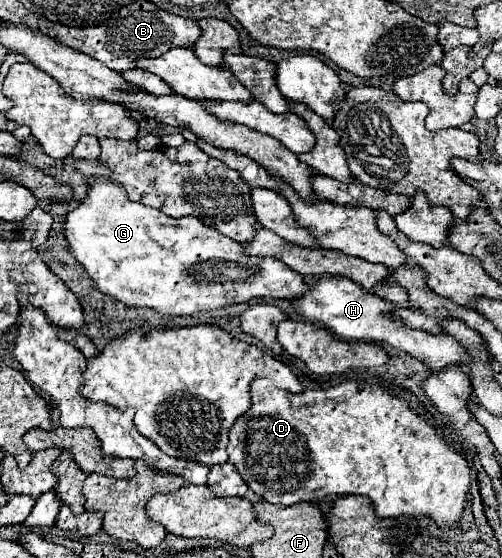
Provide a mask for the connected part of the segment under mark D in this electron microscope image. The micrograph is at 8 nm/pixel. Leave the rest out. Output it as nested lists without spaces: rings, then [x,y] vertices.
[[[257,378],[251,384],[251,402],[251,408],[231,428],[227,454],[249,488],[267,502],[293,506],[315,502],[329,494],[359,494],[373,502],[379,518],[427,516],[443,530],[455,530],[459,526],[471,488],[467,460],[447,446],[439,428],[409,408],[407,400],[389,394],[379,384],[363,384],[357,380],[327,390],[289,394],[275,388],[269,378]]]

